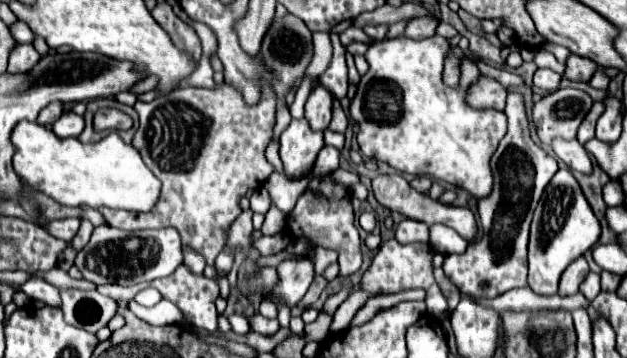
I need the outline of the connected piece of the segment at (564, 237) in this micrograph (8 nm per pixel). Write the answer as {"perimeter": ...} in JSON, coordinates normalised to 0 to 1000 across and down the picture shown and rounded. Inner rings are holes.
{"perimeter":[[[896,466],[874,511],[858,584],[852,589],[842,679],[842,802],[868,830],[890,818],[896,757],[925,712],[931,712],[957,668],[957,623],[938,573],[922,506],[909,472]]]}

